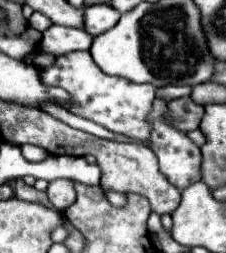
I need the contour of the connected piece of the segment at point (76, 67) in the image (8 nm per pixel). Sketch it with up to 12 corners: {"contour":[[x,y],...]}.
{"contour":[[89,52],[39,68],[65,108],[149,140],[155,88],[105,74]]}

